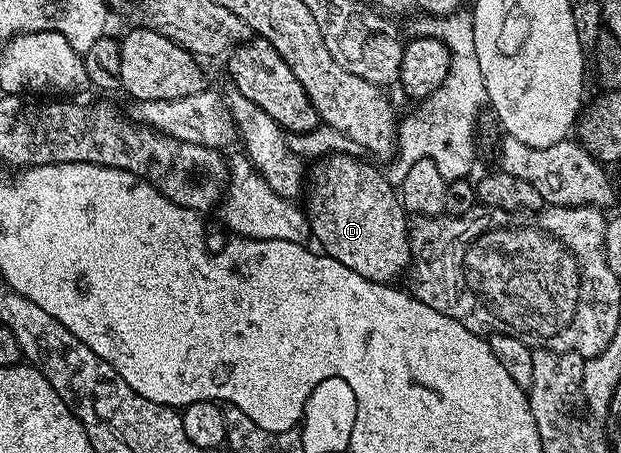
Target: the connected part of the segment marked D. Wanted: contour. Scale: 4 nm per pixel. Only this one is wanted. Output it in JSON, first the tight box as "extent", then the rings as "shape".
{"extent":[304,154,411,284],"shape":[[[331,154],[325,156],[321,161],[315,162],[312,167],[312,183],[314,179],[314,192],[310,196],[305,196],[306,203],[304,202],[304,210],[307,219],[310,220],[310,233],[313,242],[316,244],[325,254],[330,255],[336,261],[340,261],[340,265],[348,265],[348,269],[352,269],[352,273],[360,273],[360,277],[368,277],[368,281],[376,281],[377,283],[393,284],[397,275],[405,276],[407,274],[410,265],[410,233],[411,228],[406,227],[406,220],[408,220],[408,214],[405,208],[402,206],[402,201],[399,192],[396,190],[395,184],[391,183],[385,174],[380,170],[377,171],[370,163],[365,163],[362,159],[357,159],[357,154]]]}

